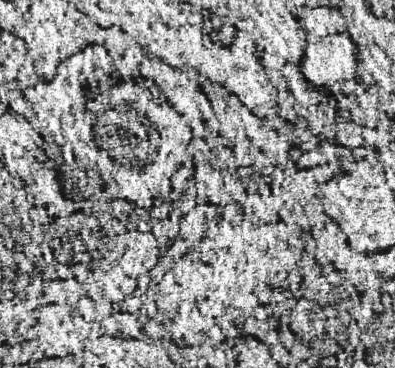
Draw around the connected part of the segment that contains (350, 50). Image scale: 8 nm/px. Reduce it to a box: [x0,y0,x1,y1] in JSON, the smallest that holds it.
[302,32,356,86]

